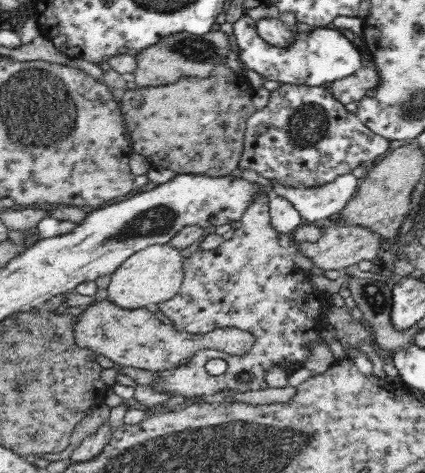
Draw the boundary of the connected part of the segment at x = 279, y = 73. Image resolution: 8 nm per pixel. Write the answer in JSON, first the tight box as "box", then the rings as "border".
{"box":[233,16,363,86],"border":[[[242,16],[233,24],[233,32],[239,44],[239,63],[245,68],[251,68],[263,75],[265,80],[280,82],[281,84],[303,86],[327,86],[333,81],[344,79],[353,75],[362,66],[363,54],[357,50],[353,42],[349,41],[341,29],[315,28],[309,32],[296,32],[293,45],[281,49],[269,45],[259,34],[255,27],[255,19]]]}

